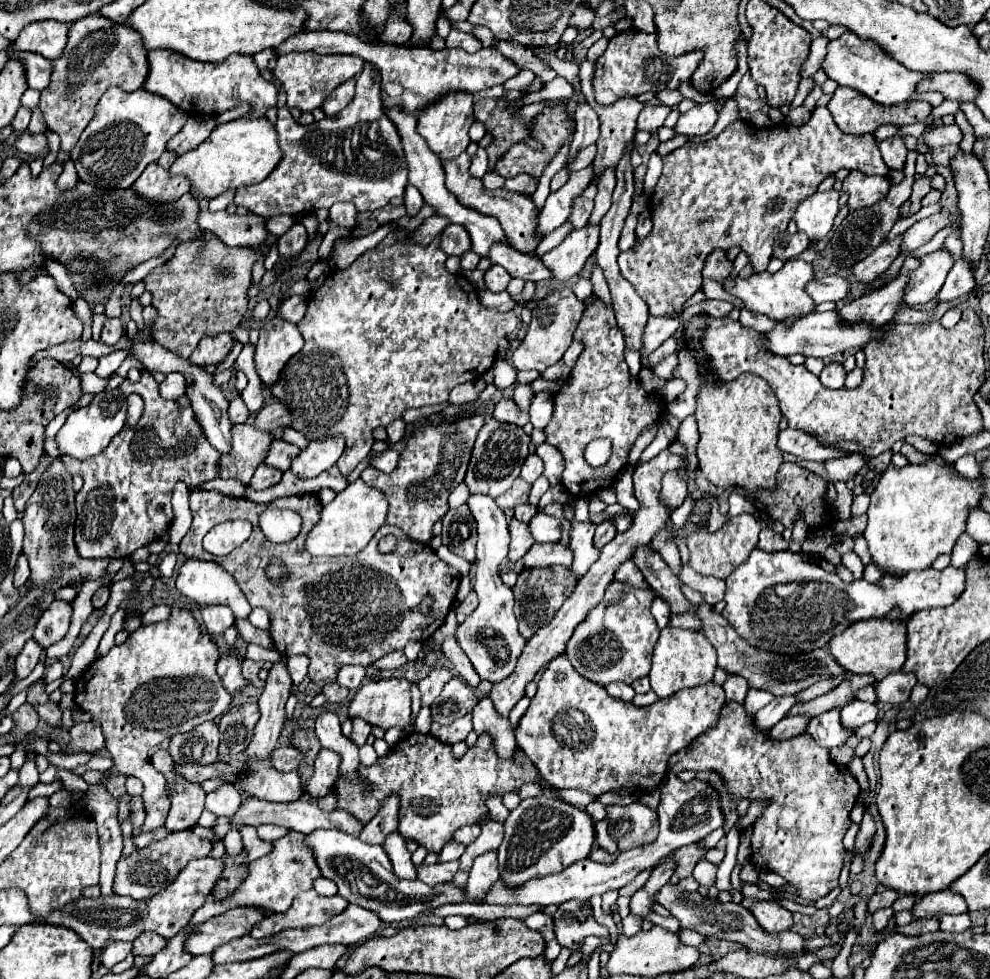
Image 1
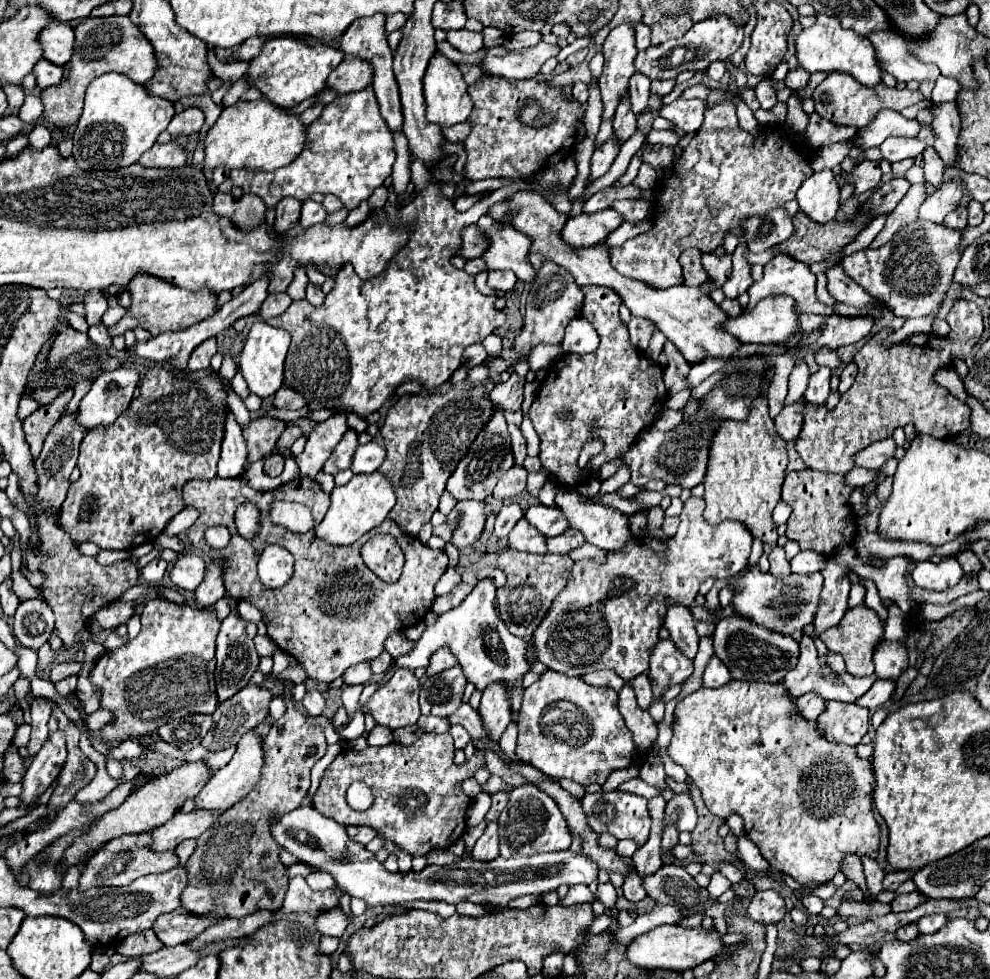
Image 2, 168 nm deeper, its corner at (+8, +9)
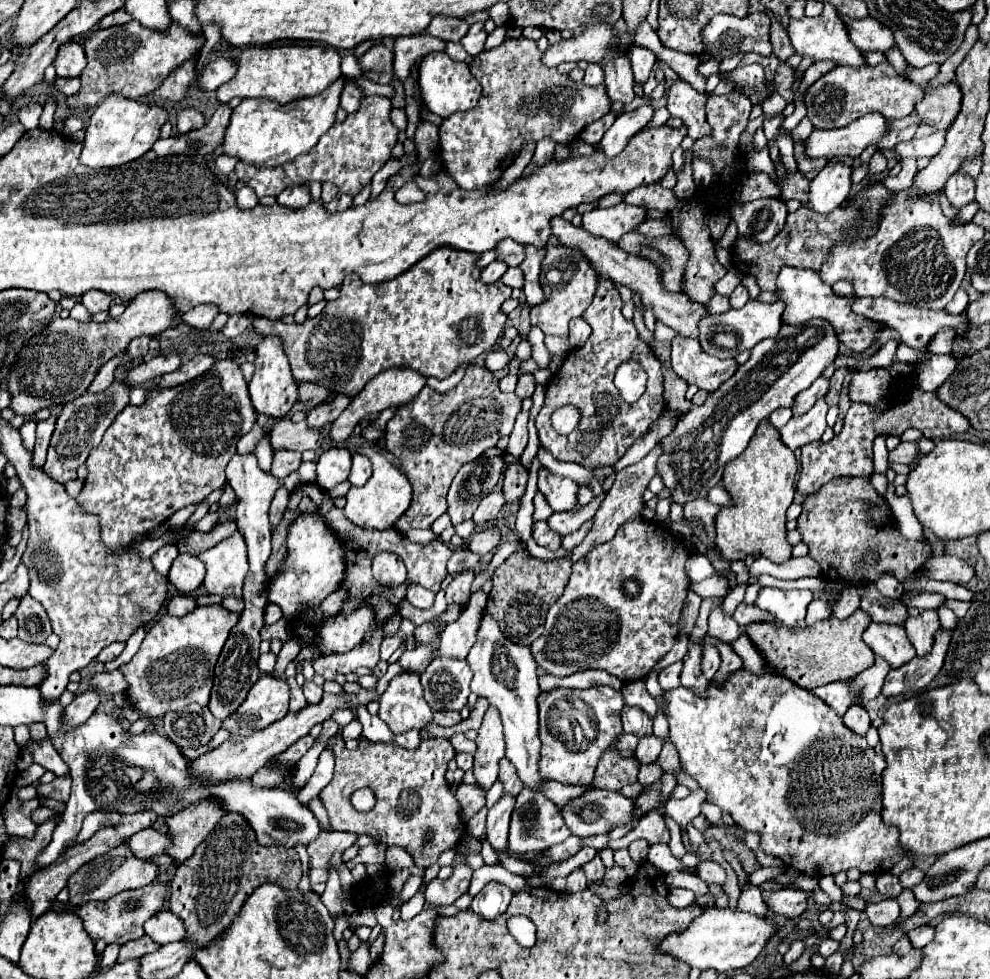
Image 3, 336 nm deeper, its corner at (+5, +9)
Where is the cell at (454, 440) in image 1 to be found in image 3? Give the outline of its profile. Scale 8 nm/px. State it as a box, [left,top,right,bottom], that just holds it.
[387,364,521,532]

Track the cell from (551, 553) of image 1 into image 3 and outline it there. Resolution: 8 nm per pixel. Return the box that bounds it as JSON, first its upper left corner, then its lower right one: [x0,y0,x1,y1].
[561,520,593,552]

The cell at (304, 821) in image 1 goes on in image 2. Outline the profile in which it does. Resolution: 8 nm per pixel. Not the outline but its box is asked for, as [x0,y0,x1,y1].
[150,810,218,852]

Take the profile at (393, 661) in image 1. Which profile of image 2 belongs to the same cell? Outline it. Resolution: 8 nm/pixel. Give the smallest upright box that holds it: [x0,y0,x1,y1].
[385,632,415,658]

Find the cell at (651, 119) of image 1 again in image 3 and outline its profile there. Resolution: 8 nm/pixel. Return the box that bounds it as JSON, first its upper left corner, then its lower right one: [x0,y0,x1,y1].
[629,46,657,84]

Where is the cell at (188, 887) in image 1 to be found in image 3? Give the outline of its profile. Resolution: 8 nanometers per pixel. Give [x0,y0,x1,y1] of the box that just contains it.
[51,882,167,944]

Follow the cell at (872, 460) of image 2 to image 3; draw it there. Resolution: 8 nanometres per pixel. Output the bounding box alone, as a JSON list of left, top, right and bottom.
[889,442,917,464]

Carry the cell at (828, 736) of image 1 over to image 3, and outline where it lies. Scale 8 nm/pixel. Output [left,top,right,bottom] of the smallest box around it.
[843,706,871,736]

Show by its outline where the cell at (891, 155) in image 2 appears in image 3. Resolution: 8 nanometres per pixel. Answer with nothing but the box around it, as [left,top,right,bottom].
[893,132,945,158]

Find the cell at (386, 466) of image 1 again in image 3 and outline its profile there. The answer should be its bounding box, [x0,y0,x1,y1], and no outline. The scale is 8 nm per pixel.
[349,454,373,486]

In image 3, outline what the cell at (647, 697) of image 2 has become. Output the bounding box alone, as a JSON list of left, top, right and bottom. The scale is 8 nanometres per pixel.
[623,706,653,736]

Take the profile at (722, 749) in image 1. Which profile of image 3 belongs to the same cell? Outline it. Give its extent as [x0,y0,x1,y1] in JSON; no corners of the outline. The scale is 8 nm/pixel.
[665,670,905,878]

